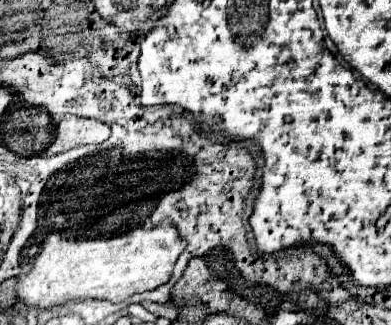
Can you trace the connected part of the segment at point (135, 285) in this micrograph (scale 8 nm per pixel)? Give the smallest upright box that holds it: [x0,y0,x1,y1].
[19,221,185,309]

